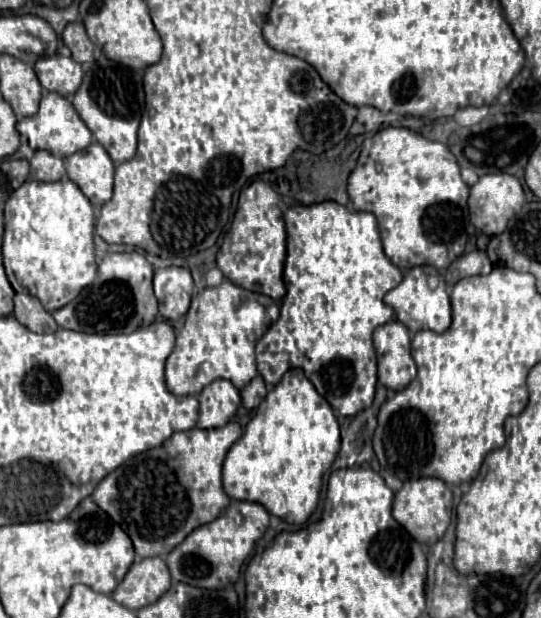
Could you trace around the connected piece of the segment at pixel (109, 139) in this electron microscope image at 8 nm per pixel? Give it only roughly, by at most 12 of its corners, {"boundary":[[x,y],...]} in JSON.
{"boundary":[[89,63],[73,107],[115,163],[135,155],[143,71]]}

